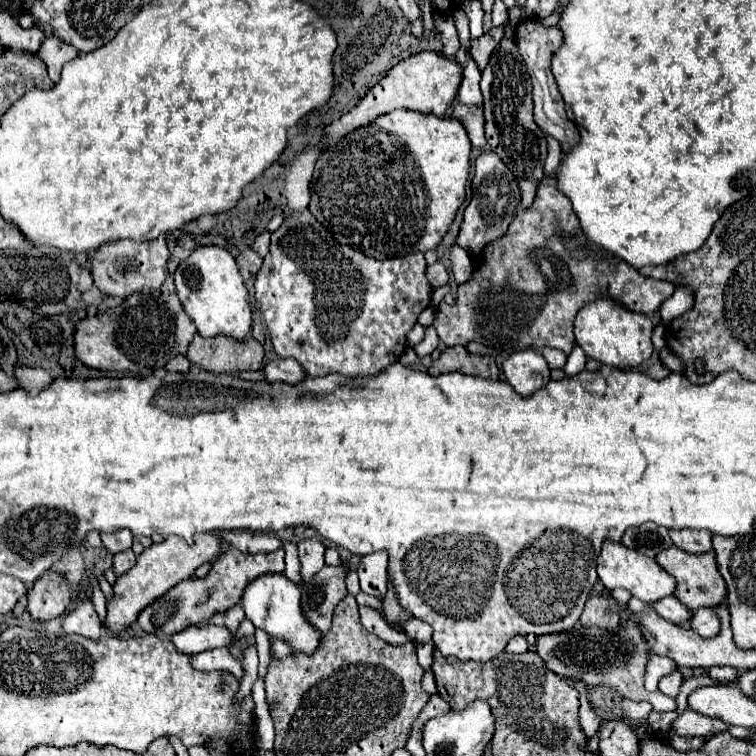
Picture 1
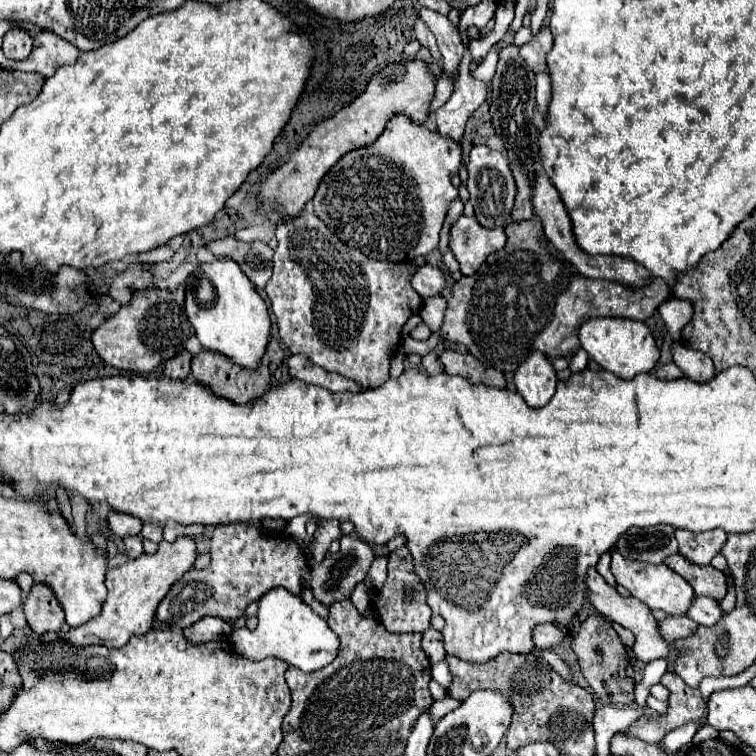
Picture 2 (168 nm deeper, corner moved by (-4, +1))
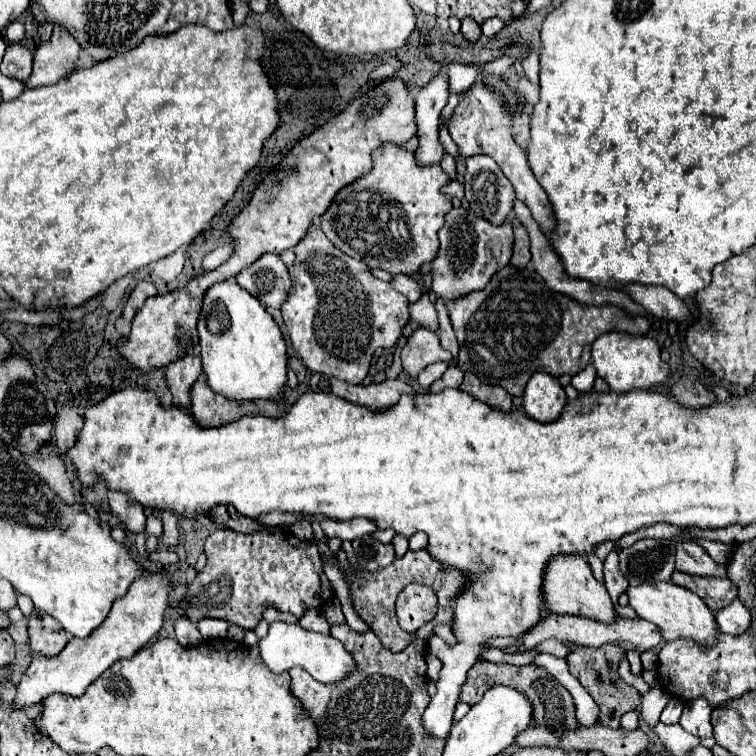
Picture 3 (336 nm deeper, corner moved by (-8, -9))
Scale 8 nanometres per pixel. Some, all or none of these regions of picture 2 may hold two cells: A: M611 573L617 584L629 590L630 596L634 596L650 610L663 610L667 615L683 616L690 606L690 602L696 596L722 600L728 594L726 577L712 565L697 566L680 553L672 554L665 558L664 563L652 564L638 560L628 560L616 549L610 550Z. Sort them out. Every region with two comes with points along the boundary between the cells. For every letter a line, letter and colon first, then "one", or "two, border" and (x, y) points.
A: two, border (664, 564), (676, 571), (686, 581), (695, 597)

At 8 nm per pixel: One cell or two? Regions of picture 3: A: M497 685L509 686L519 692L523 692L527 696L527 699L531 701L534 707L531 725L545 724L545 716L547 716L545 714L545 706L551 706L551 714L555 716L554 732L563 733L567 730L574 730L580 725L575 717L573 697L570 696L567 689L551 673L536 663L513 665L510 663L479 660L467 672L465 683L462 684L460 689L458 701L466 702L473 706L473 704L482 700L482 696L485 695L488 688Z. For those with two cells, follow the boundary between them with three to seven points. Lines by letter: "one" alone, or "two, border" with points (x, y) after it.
A: one

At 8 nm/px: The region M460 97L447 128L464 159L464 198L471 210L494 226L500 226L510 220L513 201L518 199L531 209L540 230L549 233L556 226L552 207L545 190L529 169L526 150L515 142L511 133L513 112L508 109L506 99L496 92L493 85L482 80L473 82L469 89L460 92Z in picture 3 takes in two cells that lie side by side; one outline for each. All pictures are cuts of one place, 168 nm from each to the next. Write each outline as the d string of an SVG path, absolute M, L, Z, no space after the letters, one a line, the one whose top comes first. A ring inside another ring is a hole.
M482 80L473 82L469 89L460 92L460 97L459 104L447 124L451 138L459 147L460 156L467 159L480 154L493 159L501 173L505 174L509 183L512 184L516 199L521 200L531 209L532 216L539 224L540 230L549 233L556 226L552 207L550 207L545 190L529 169L526 150L515 142L511 133L513 112L508 109L506 99L496 92L493 85L485 84Z
M480 154L464 159L464 177L464 198L468 200L470 208L476 213L476 216L481 216L494 226L500 226L503 222L510 220L516 194L512 184L509 183L505 174L501 173L493 159Z

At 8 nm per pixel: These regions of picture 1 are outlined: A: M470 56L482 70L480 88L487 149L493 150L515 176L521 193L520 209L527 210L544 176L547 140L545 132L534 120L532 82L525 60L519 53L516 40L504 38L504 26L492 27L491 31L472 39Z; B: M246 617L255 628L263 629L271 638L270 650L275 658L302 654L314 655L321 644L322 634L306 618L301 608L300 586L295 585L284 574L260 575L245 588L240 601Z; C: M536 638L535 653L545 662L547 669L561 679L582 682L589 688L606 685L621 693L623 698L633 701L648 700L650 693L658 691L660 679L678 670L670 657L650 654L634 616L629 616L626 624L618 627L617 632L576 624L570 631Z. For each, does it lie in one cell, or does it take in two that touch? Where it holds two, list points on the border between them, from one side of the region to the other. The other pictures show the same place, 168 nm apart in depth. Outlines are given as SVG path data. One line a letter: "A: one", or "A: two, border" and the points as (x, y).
A: two, border (504, 38), (494, 47), (487, 64), (481, 69)
B: two, border (271, 639), (275, 637), (283, 640), (294, 653)
C: two, border (650, 654), (645, 663), (643, 675), (643, 685), (649, 693)

